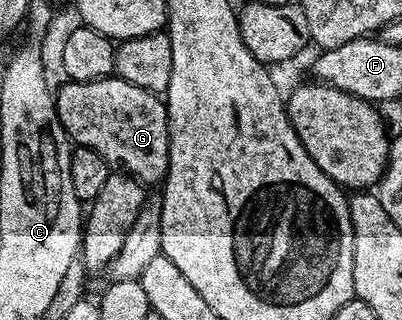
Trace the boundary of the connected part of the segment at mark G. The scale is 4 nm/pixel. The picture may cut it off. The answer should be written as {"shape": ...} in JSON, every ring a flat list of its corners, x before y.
{"shape":[[113,74,105,80,78,82,68,80,55,93,56,113,64,131,73,145,89,148,98,154,113,169,122,170,145,186,159,185,168,174,168,106,157,93,142,90,142,86,130,86]]}

